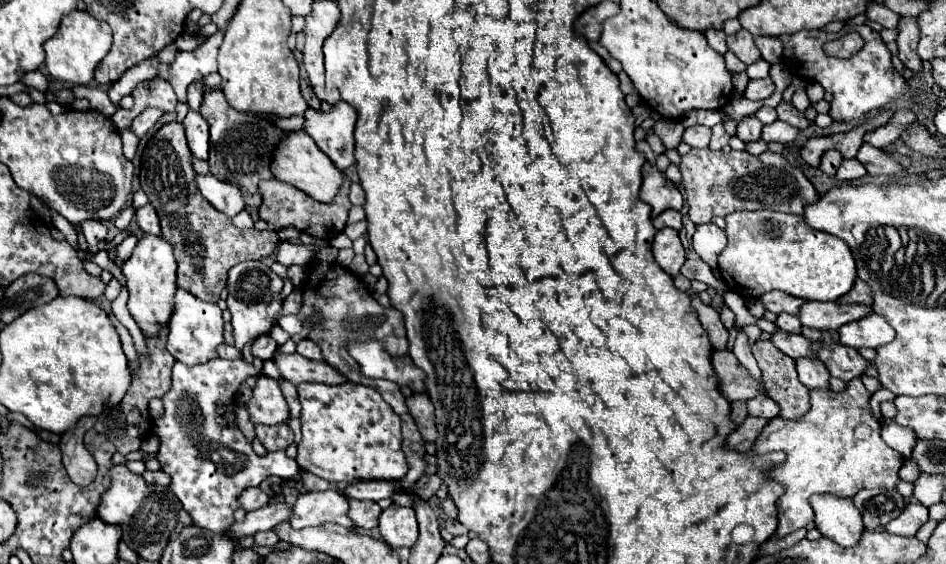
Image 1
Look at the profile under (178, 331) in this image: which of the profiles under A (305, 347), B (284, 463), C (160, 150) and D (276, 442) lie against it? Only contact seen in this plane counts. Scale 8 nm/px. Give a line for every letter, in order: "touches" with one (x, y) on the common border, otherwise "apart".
A: apart
B: touches (196, 363)
C: touches (195, 295)
D: apart

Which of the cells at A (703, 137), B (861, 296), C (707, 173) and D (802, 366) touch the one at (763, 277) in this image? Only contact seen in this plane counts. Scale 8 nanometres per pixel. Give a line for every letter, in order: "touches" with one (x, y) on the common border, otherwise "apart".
A: apart
B: touches (848, 291)
C: touches (764, 209)
D: apart

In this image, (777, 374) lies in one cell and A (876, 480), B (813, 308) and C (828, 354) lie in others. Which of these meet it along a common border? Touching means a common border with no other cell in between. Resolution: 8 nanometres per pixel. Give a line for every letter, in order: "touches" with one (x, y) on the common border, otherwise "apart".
A: touches (803, 414)
B: apart
C: apart

